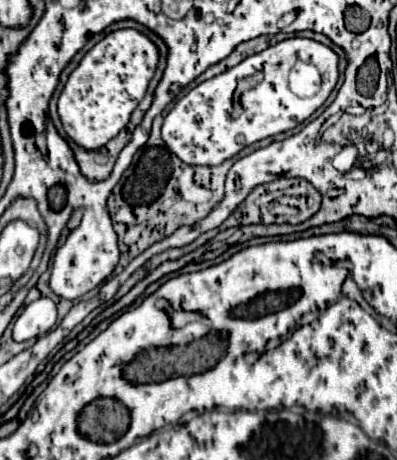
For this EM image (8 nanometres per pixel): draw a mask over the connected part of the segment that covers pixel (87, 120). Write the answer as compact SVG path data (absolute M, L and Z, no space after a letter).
M121 29L101 39L69 75L59 97L59 117L67 135L85 149L99 149L127 123L157 69L157 47L135 29Z

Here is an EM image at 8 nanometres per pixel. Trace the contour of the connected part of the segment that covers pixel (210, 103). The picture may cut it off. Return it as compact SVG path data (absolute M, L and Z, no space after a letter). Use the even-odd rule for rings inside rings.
M293 37L285 39L257 55L247 57L239 65L227 69L225 73L203 81L195 89L191 89L181 101L175 103L175 107L167 113L161 129L161 137L165 145L187 165L219 165L225 159L231 159L233 155L239 153L239 149L261 141L265 137L295 129L299 123L303 123L307 117L311 117L329 97L333 91L337 79L339 79L339 69L337 69L337 55L333 49L311 41L311 39L301 39ZM297 61L311 61L317 65L323 85L321 91L309 99L301 99L295 93L291 93L287 85L287 75L291 67ZM257 71L263 71L263 81L253 89L245 91L243 95L243 113L241 117L233 117L233 93L237 89L237 81L245 79L249 75L255 75Z

